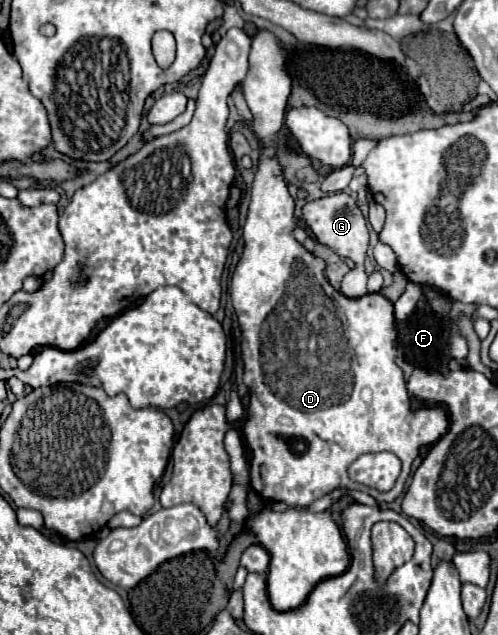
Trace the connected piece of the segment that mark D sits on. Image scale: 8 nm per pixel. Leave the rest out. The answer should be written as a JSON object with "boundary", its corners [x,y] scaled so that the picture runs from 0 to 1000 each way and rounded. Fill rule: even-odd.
{"boundary":[[[520,47],[516,57],[508,60],[508,72],[504,72],[500,113],[496,113],[496,120],[492,120],[492,126],[488,126],[488,151],[492,151],[492,157],[496,157],[496,167],[500,167],[504,180],[508,180],[508,205],[512,205],[520,224],[532,230],[532,246],[536,246],[536,249],[524,252],[524,258],[520,258],[520,265],[516,265],[516,271],[512,271],[512,287],[508,287],[508,299],[504,299],[504,318],[500,318],[496,346],[492,346],[492,356],[488,356],[492,394],[488,394],[488,403],[484,403],[484,409],[476,413],[472,428],[468,428],[468,438],[464,438],[464,476],[468,476],[472,494],[476,494],[476,504],[480,504],[480,517],[484,517],[484,567],[488,567],[488,583],[492,583],[492,586],[488,586],[488,602],[492,602],[492,608],[498,611],[502,628],[496,655],[492,655],[492,665],[488,665],[488,683],[492,683],[492,693],[496,693],[500,706],[508,709],[504,740],[500,740],[500,762],[504,762],[504,769],[508,769],[528,787],[548,787],[548,791],[568,791],[568,794],[576,794],[576,803],[568,803],[568,806],[548,806],[548,803],[540,803],[536,797],[528,797],[528,800],[516,806],[516,813],[496,816],[496,819],[488,822],[488,835],[500,838],[504,844],[512,844],[512,850],[516,850],[524,860],[532,860],[532,866],[536,866],[540,876],[544,876],[540,904],[536,904],[536,935],[540,935],[540,948],[544,948],[544,954],[548,954],[552,961],[560,961],[560,964],[600,957],[600,954],[612,948],[612,942],[620,939],[620,932],[624,932],[645,913],[689,904],[689,901],[701,894],[701,888],[705,888],[705,872],[701,872],[697,854],[693,854],[693,847],[685,844],[685,831],[681,831],[677,822],[669,819],[665,806],[661,806],[661,803],[653,803],[653,806],[637,806],[637,809],[620,809],[620,806],[616,806],[616,800],[629,794],[629,787],[637,787],[637,784],[661,778],[661,775],[673,772],[673,769],[725,772],[725,775],[745,778],[745,781],[757,784],[761,791],[789,791],[789,787],[805,784],[809,775],[813,775],[817,756],[821,756],[821,750],[825,750],[829,724],[841,718],[845,702],[869,702],[869,699],[873,699],[873,696],[898,680],[898,674],[902,674],[902,655],[898,655],[898,646],[890,646],[890,639],[882,639],[882,636],[869,636],[869,639],[861,639],[861,636],[845,636],[845,639],[833,643],[829,633],[825,633],[825,627],[821,627],[821,620],[817,620],[817,608],[813,608],[809,583],[805,583],[805,580],[797,576],[797,570],[793,570],[801,542],[797,542],[797,517],[793,517],[789,479],[785,479],[777,469],[769,469],[765,463],[733,463],[733,466],[725,466],[725,469],[717,469],[717,472],[705,472],[705,469],[689,466],[685,460],[677,460],[677,457],[661,447],[661,441],[653,438],[653,431],[649,431],[649,428],[653,428],[653,409],[629,403],[629,400],[624,400],[620,394],[612,394],[608,384],[600,384],[600,381],[592,378],[592,372],[588,372],[588,365],[592,365],[592,359],[596,359],[596,353],[592,353],[592,337],[588,337],[588,331],[592,331],[592,318],[588,318],[588,312],[580,309],[576,293],[572,293],[572,287],[568,287],[564,277],[560,277],[560,274],[564,274],[564,261],[560,261],[560,255],[548,252],[548,249],[540,249],[540,246],[552,239],[552,236],[544,233],[544,224],[552,220],[556,208],[568,202],[568,186],[572,186],[572,173],[576,173],[576,154],[580,154],[580,148],[584,148],[584,126],[580,126],[580,117],[576,117],[576,110],[572,110],[572,91],[576,91],[576,85],[572,85],[572,79],[556,69],[556,60],[552,60],[544,50],[536,50],[536,47]],[[560,655],[576,655],[576,658],[584,658],[588,668],[584,668],[584,671],[564,671],[564,668],[556,665]],[[588,693],[612,693],[612,699],[616,699],[612,712],[588,712],[588,709],[584,709]],[[773,709],[777,709],[777,712],[789,712],[789,715],[801,718],[805,728],[809,728],[805,750],[801,750],[801,756],[797,756],[797,762],[793,762],[789,772],[781,772],[781,775],[769,778],[769,775],[757,775],[757,772],[749,772],[749,769],[741,769],[741,765],[733,765],[733,762],[717,762],[717,759],[709,759],[709,756],[697,750],[697,737],[701,737],[701,731],[713,728],[725,715],[737,715],[737,712],[773,712]]]}

